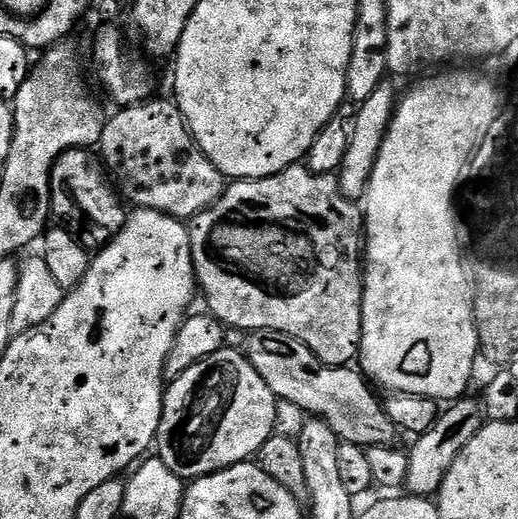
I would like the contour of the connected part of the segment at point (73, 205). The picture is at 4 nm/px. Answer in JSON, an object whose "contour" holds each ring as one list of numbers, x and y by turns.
{"contour":[[88,148,68,149,56,160,52,169,52,212,56,218,59,216,78,224,79,231,76,229,75,235,80,244,90,251,111,240,124,227,127,216,122,200,115,197,116,190,104,176,104,164]]}

